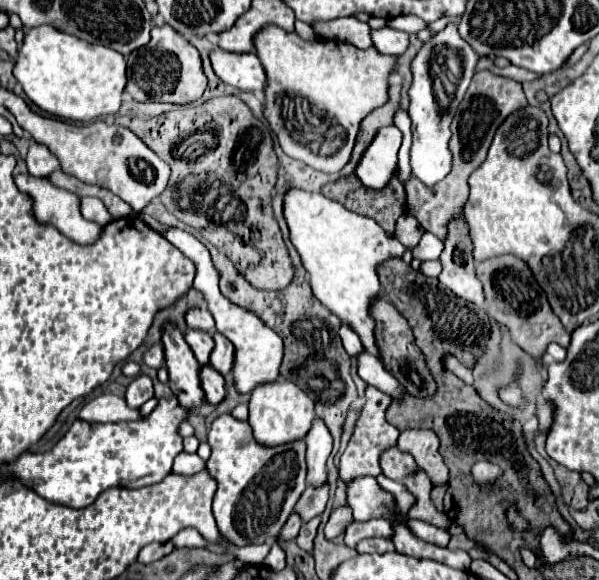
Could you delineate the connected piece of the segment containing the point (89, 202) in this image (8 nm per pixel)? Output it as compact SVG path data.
M84 197L80 201L80 211L82 211L84 219L94 221L98 225L106 225L112 219L112 215L108 213L106 205L100 199L94 199L94 197Z

